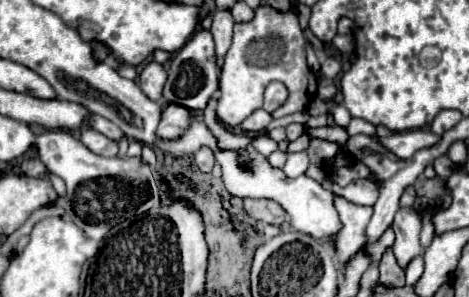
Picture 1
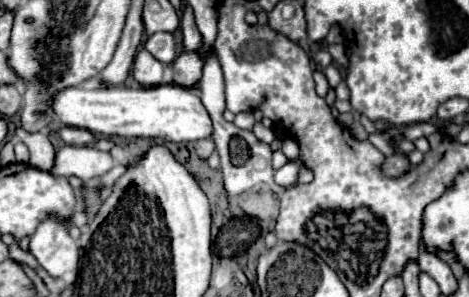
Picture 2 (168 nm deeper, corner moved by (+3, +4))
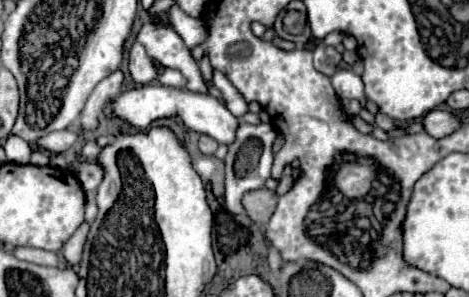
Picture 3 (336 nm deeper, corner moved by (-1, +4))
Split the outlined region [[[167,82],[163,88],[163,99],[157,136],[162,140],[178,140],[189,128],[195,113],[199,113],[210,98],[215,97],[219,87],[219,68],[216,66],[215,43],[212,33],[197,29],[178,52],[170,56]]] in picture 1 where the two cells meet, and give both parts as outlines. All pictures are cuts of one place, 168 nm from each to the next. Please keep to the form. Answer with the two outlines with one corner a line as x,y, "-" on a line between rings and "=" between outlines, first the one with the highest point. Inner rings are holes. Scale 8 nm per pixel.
197,29
178,52
170,56
167,82
163,88
162,104
180,104
194,113
199,113
210,98
215,97
219,87
219,68
216,66
215,43
212,33
=
180,104
162,105
157,136
162,140
178,140
189,128
195,113

